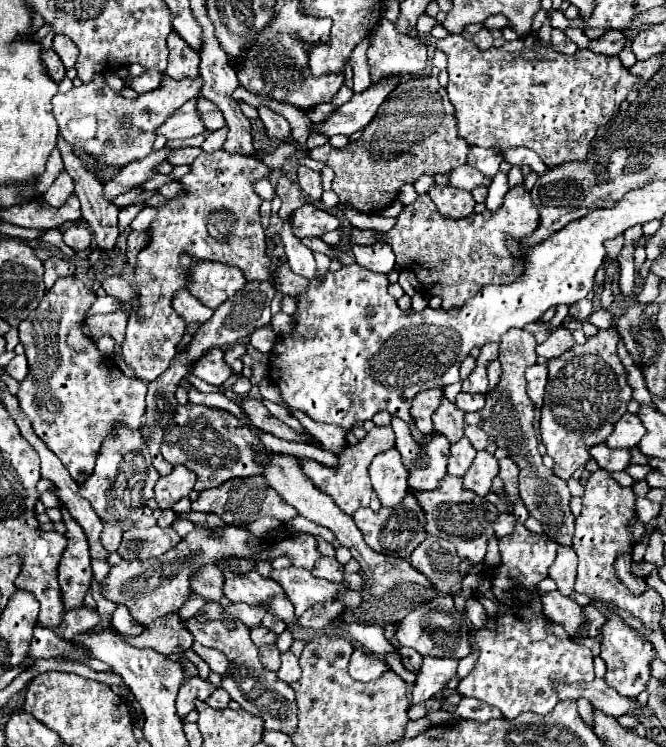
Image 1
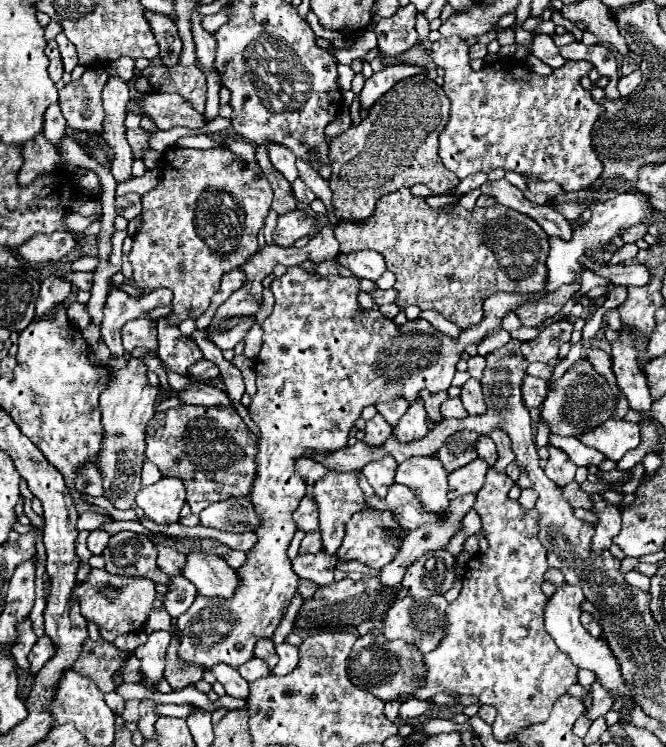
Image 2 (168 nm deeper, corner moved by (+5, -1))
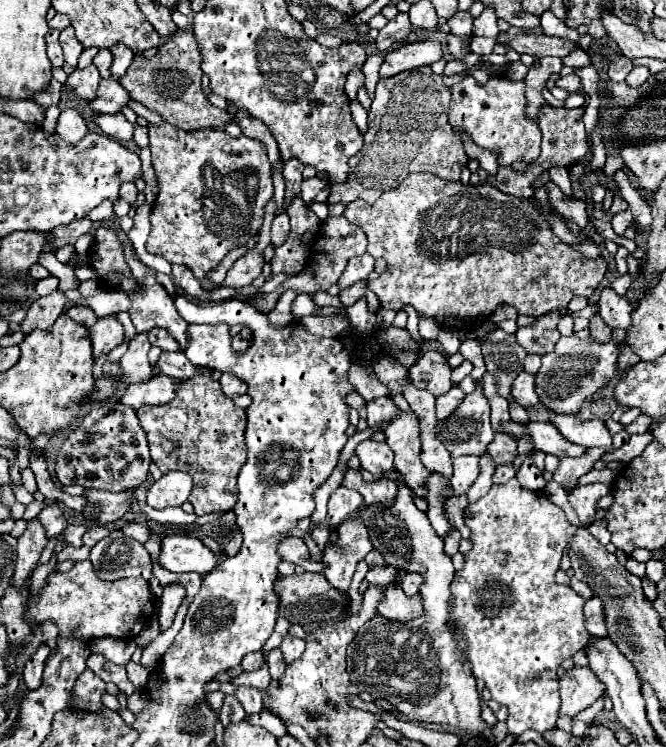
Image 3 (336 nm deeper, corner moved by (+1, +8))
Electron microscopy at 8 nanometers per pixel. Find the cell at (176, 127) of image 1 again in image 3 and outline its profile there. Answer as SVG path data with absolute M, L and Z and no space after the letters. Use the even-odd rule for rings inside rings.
M101 114L101 116L95 116L95 122L99 124L99 128L115 138L115 140L121 140L121 142L129 142L133 140L133 132L135 132L135 126L121 114Z

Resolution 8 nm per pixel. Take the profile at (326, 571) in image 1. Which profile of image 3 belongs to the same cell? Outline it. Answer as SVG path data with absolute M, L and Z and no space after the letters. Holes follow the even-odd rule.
M297 536L285 538L285 542L279 544L279 554L283 556L283 560L293 562L293 564L301 566L307 572L323 572L325 566L327 566L323 562L313 560L311 554L309 554L309 548L305 544L305 540L303 538L297 538Z

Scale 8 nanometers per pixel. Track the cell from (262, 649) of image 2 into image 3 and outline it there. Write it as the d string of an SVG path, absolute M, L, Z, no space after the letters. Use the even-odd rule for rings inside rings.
M275 648L275 650L267 652L265 660L267 660L267 666L269 666L271 678L281 678L281 676L283 676L283 672L285 672L285 666L287 666L287 664L285 664L285 660L283 660L281 650L279 650L279 648Z

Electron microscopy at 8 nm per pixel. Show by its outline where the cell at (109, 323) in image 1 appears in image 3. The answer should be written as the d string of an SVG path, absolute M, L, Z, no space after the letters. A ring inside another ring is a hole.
M153 328L153 330L149 330L147 332L147 336L149 336L149 342L153 344L153 346L159 346L163 352L173 352L173 350L179 350L179 344L175 342L175 338L167 332L167 330L161 330L161 328Z

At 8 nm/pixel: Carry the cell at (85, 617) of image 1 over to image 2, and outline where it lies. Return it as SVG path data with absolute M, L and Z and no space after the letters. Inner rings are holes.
M43 635L43 637L35 643L35 647L31 649L31 653L29 653L29 663L31 663L29 673L35 675L51 657L53 657L53 643L49 643L49 637Z

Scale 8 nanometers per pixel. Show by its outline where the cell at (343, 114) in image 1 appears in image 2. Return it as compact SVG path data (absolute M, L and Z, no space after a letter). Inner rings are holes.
M399 63L399 65L387 65L387 67L383 67L379 73L373 73L373 77L369 77L365 81L365 87L361 91L361 105L369 109L395 83L399 83L405 77L419 75L419 73L423 73L423 69L415 67L415 65L409 65L409 63Z

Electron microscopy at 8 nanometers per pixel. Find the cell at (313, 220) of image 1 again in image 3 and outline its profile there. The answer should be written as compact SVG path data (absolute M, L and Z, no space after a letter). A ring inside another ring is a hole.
M279 212L275 218L273 218L273 226L271 226L271 242L275 246L281 246L287 238L289 238L289 230L291 230L291 224L289 224L289 216L285 212Z

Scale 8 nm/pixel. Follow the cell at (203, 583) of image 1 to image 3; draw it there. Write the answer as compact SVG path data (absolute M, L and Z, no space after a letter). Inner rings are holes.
M137 522L125 524L125 526L123 526L123 532L125 532L127 536L131 536L131 538L143 542L143 544L145 544L145 542L149 540L149 536L153 534L153 530L151 530L149 526L145 526L145 524L137 524Z

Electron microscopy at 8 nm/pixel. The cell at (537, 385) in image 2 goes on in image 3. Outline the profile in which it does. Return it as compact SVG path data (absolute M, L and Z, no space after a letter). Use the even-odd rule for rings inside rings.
M521 372L521 374L515 378L513 388L511 388L511 394L515 396L515 400L517 400L521 406L525 406L525 408L535 406L535 404L539 402L533 382L535 382L535 376L533 376L533 374Z

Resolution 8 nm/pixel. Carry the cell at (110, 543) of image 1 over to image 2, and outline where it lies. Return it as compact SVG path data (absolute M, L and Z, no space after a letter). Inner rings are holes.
M91 531L89 539L87 539L87 549L93 553L93 555L101 555L101 551L105 549L105 543L109 543L109 535L105 531Z

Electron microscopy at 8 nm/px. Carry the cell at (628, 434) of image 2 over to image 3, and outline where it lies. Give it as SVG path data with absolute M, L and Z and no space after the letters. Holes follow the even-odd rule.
M551 416L549 420L559 428L559 432L565 438L569 438L569 442L575 442L575 444L581 444L587 448L599 446L599 448L605 448L607 452L615 450L613 434L609 432L607 424L599 418L581 420L575 416Z

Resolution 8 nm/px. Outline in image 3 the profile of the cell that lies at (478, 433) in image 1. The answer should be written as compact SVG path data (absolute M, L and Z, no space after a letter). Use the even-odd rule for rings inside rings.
M495 434L493 442L487 448L487 454L493 458L495 464L513 462L515 452L517 452L517 442L515 442L515 438L511 438L507 434Z

